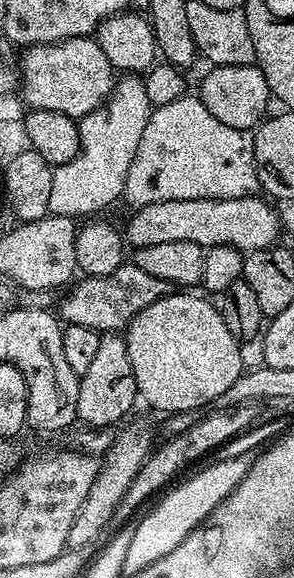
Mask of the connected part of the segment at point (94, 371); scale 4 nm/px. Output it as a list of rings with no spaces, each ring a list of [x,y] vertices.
[[[120,334],[101,335],[90,367],[86,369],[86,374],[80,376],[77,421],[89,429],[116,426],[125,419],[123,416],[136,402],[138,404],[134,371],[130,364],[130,354],[127,353],[125,337]]]

